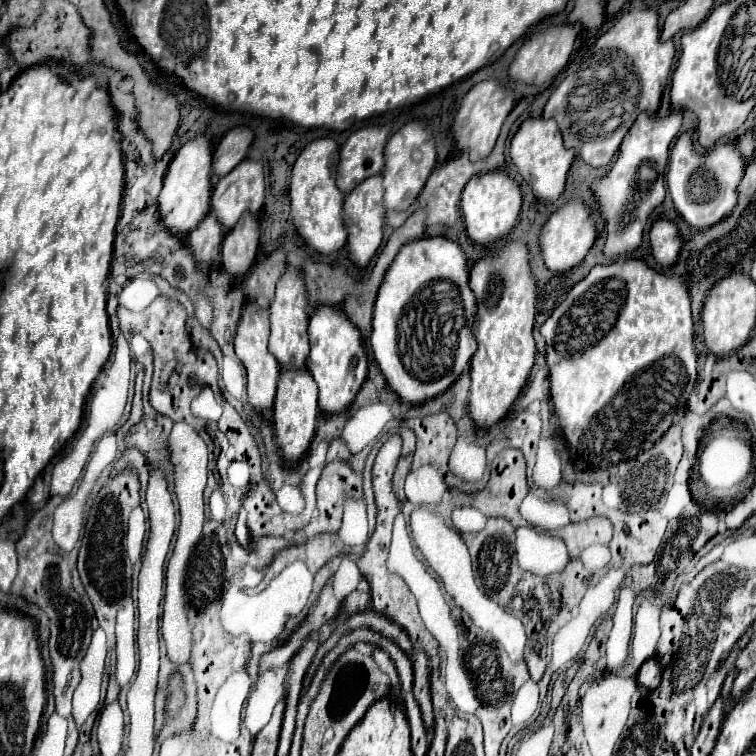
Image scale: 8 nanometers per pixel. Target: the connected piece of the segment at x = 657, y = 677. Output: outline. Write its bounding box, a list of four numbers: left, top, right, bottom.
[637,658,661,692]

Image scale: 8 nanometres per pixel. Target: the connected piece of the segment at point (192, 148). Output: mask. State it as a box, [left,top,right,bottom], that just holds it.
[159,134,213,236]

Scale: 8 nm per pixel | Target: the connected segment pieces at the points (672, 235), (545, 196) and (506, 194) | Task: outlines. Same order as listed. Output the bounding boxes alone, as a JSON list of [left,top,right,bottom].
[[649,218,681,266],[509,116,575,202],[461,168,523,244]]

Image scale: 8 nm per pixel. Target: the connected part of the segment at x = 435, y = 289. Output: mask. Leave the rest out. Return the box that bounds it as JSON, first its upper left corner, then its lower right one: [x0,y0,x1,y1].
[371,238,477,404]

